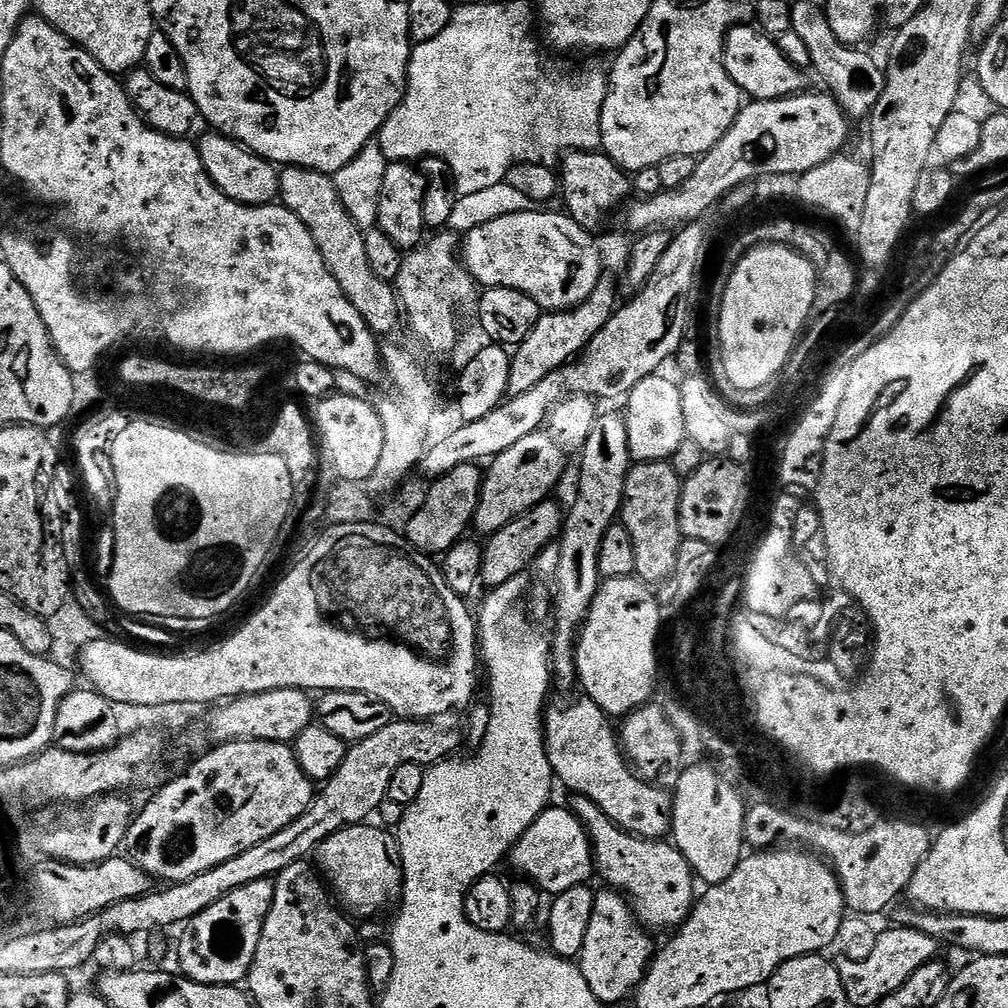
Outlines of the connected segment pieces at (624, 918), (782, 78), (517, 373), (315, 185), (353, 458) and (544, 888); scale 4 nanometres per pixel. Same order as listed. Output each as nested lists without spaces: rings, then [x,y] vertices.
[[[602,890],[596,892],[594,902],[594,914],[590,914],[590,927],[586,929],[586,942],[582,946],[578,963],[590,990],[594,990],[594,998],[600,1000],[601,1005],[616,1004],[635,993],[636,988],[642,982],[642,978],[648,973],[648,965],[652,962],[654,947],[649,929],[645,928],[636,918],[635,911],[627,899],[615,890]]]
[[[741,22],[728,31],[724,39],[724,65],[726,74],[739,86],[741,93],[752,100],[781,100],[798,96],[809,87],[805,69],[794,66],[776,45],[775,39],[764,35],[759,27]]]
[[[602,278],[598,286],[594,286],[594,294],[590,294],[590,298],[586,298],[586,302],[582,302],[577,308],[566,308],[563,312],[548,310],[541,314],[534,330],[530,330],[530,334],[526,334],[524,341],[515,345],[511,353],[508,396],[524,394],[551,371],[575,361],[591,339],[610,322],[611,316],[617,312],[617,304],[615,286],[608,278]]]
[[[284,166],[279,169],[280,195],[284,207],[289,208],[310,230],[314,238],[314,246],[318,246],[318,254],[322,254],[322,262],[326,262],[326,270],[334,274],[334,282],[342,286],[342,294],[362,314],[369,330],[377,337],[384,338],[387,332],[395,330],[402,324],[402,305],[399,295],[391,283],[374,274],[373,267],[366,258],[365,229],[359,228],[350,218],[346,206],[342,206],[342,198],[338,198],[335,179],[327,172]]]
[[[340,395],[325,396],[315,405],[314,428],[322,441],[323,455],[324,452],[328,455],[333,470],[337,472],[335,475],[342,480],[366,482],[378,467],[378,458],[382,454],[382,418],[362,397]]]
[[[549,806],[542,814],[538,814],[530,830],[526,830],[526,834],[522,834],[522,838],[512,848],[511,860],[520,871],[519,875],[535,884],[544,894],[559,894],[579,884],[588,884],[592,872],[594,876],[594,857],[588,832],[567,807]]]

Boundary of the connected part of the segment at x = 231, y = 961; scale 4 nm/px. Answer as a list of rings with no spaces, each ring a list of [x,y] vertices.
[[[271,879],[250,882],[250,886],[242,886],[226,894],[222,902],[214,902],[210,910],[202,910],[202,914],[183,925],[181,932],[184,933],[176,948],[182,975],[199,984],[236,986],[247,981],[258,942],[262,938],[264,923],[274,902],[275,889],[275,883]]]

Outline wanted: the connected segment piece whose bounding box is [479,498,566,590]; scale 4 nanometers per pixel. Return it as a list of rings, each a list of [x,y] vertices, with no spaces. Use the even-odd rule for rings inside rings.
[[[555,499],[543,500],[538,506],[523,512],[514,518],[502,530],[491,533],[488,541],[483,541],[481,554],[481,572],[479,583],[491,590],[498,586],[506,586],[510,578],[523,576],[535,565],[536,559],[544,552],[545,548],[553,547],[554,541],[559,537],[566,515],[565,509],[555,504]]]

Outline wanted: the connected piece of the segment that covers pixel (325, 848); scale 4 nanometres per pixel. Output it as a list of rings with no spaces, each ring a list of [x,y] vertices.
[[[365,822],[338,830],[323,840],[314,853],[315,859],[320,859],[318,868],[323,879],[334,892],[336,887],[339,903],[349,913],[357,912],[360,916],[376,916],[383,908],[395,905],[404,886],[404,868],[400,864],[400,846],[396,837],[391,831],[373,824]]]

